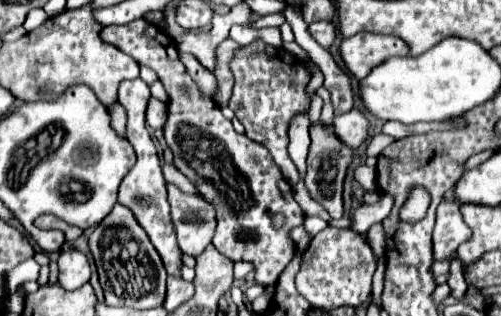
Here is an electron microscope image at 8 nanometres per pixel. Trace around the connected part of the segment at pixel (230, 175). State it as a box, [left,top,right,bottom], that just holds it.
[101,18,305,288]

